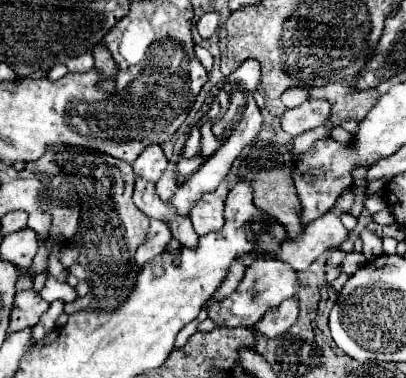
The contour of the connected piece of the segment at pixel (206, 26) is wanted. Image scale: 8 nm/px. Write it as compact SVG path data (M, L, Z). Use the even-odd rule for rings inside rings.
M208 12L196 22L196 30L202 38L214 36L218 32L218 26L220 26L220 14L218 12Z

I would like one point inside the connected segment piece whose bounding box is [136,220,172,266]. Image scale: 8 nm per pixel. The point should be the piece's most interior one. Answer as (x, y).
(159, 236)

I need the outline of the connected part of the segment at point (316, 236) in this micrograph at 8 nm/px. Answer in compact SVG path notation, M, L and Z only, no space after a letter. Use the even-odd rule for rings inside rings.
M350 186L346 190L332 212L326 216L320 216L316 222L310 222L302 236L294 240L286 240L282 248L276 252L276 258L290 262L294 270L306 270L320 254L324 254L330 248L336 248L342 244L342 240L348 236L348 230L342 226L340 216L346 214L354 204L356 188Z

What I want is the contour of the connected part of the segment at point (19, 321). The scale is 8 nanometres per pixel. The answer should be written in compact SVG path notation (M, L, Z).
M20 290L14 300L14 310L10 318L10 330L22 330L26 326L34 326L40 316L48 310L48 302L34 290Z

